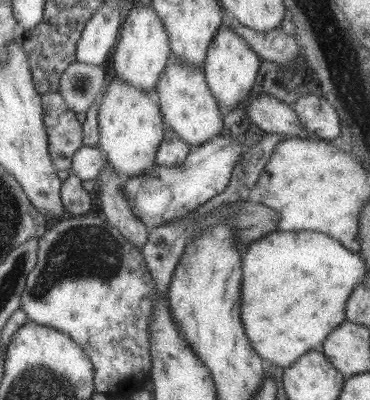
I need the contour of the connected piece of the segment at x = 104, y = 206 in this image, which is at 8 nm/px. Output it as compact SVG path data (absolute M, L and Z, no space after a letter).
M106 161L106 165L95 178L96 193L101 201L101 213L105 215L107 223L117 228L129 243L143 250L148 238L147 228L133 214L126 199L123 199L123 194L121 194L123 183L120 179L123 177L119 177L115 170L111 170Z

